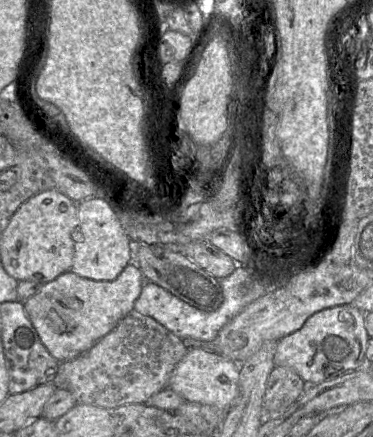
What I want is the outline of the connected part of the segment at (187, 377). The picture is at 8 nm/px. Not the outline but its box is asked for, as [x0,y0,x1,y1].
[168,348,240,410]

